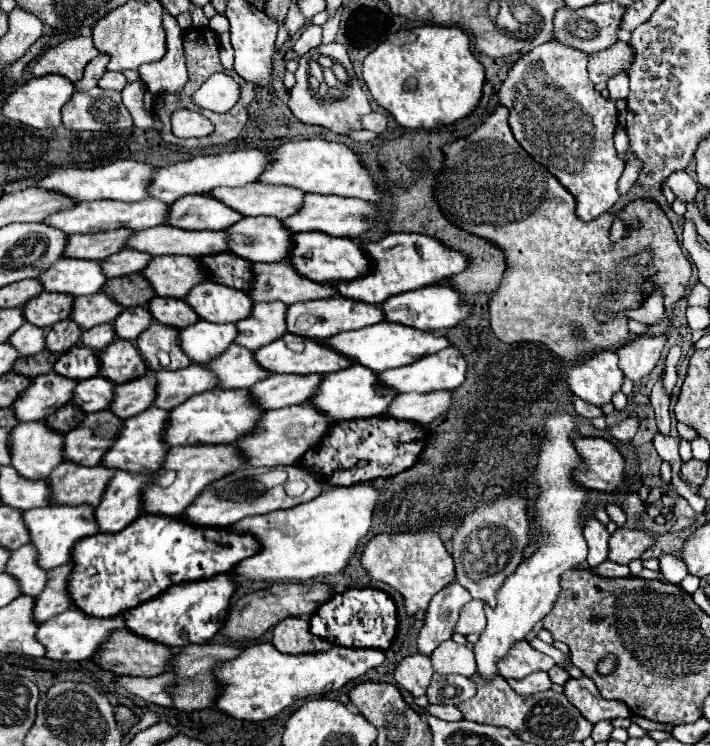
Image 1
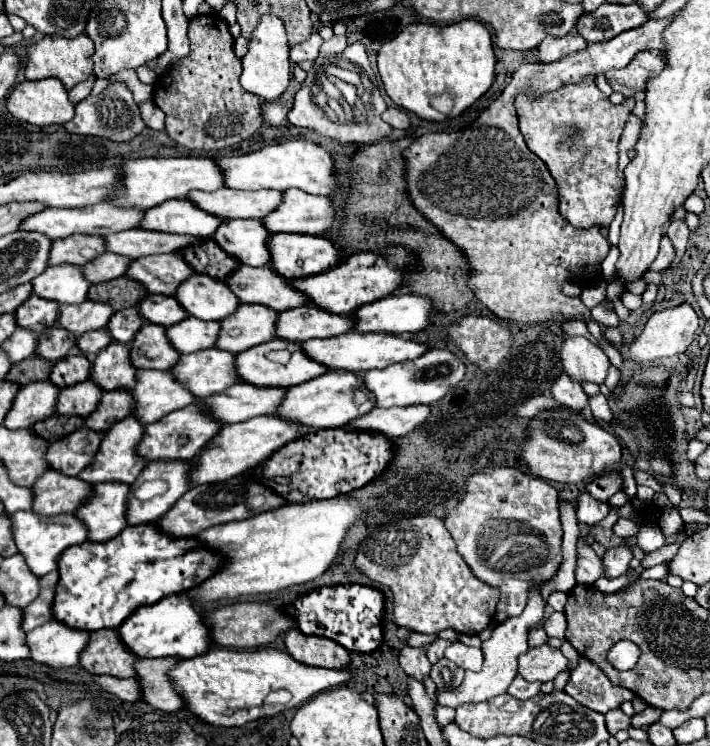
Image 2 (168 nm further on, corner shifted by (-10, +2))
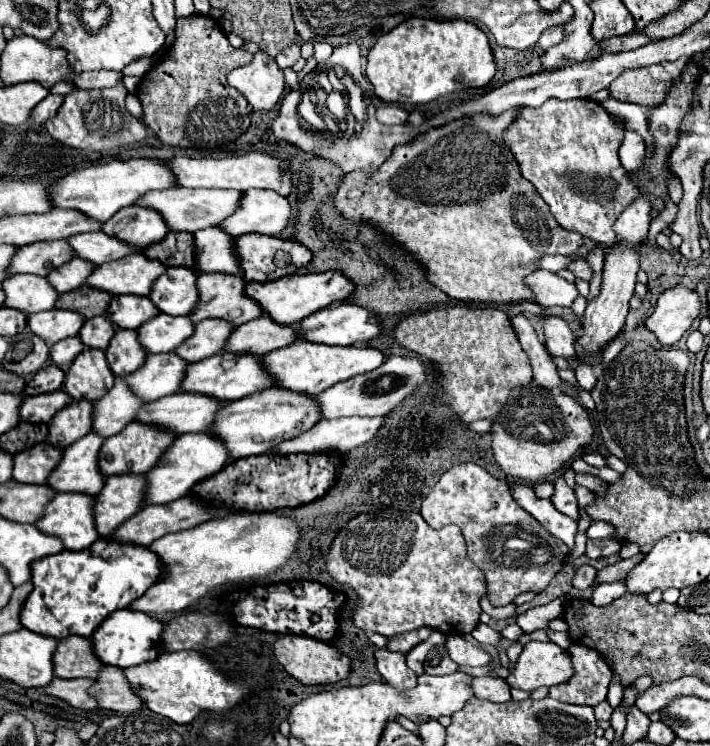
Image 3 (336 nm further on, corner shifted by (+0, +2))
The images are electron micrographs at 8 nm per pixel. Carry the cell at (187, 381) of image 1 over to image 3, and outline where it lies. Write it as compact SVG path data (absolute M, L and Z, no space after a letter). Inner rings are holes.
M118 376L112 390L104 394L98 402L92 402L92 432L102 438L118 434L126 424L130 424L140 410L140 400L128 390L128 386Z

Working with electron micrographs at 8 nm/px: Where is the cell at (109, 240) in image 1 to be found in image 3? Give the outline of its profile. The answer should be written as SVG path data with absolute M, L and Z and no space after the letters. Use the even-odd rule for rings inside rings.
M52 240L52 242L34 242L28 246L22 246L14 252L8 274L36 274L36 276L48 276L52 268L62 266L74 258L72 248L66 240Z

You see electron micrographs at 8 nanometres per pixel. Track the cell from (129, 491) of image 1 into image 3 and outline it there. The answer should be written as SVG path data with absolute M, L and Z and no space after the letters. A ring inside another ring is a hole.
M56 494L36 520L36 528L62 540L64 550L84 550L100 536L92 518L92 496Z

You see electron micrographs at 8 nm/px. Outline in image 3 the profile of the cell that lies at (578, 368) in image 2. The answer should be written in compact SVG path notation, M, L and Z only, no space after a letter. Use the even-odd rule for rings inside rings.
M544 316L546 348L552 356L572 358L574 356L574 334L560 316Z

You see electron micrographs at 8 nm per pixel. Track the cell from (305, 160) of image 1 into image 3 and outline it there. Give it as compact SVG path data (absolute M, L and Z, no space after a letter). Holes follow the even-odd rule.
M248 152L244 156L232 156L232 158L222 158L222 160L174 156L174 158L164 158L162 162L172 170L176 184L186 186L186 188L234 188L240 192L250 190L250 188L262 188L262 190L266 188L282 196L288 196L292 190L290 172L286 164L282 164L278 158L272 158L268 154Z

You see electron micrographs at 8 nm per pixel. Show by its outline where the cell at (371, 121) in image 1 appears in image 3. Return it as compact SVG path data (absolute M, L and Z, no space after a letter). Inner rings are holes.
M388 104L376 110L376 118L382 124L404 124L408 120L408 110L404 110L398 104Z

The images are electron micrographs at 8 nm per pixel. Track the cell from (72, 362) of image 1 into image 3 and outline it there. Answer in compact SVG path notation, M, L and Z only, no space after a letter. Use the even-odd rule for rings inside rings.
M48 366L42 368L40 372L36 372L24 388L24 396L38 396L38 394L46 394L46 392L56 392L60 390L64 382L64 372L58 366Z

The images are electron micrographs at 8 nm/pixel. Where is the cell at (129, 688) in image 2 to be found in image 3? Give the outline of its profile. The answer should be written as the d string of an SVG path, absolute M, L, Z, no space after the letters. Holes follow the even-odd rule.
M52 678L52 682L44 688L44 694L64 700L72 708L94 710L96 700L92 700L92 696L88 696L88 686L92 686L92 680L88 680L88 678L74 678L74 680Z

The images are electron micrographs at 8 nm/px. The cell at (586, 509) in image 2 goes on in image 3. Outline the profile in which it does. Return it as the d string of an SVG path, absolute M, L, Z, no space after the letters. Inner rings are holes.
M564 478L554 480L554 494L550 500L556 506L556 510L560 510L562 514L566 514L574 520L578 518L578 500L576 500L572 488L564 482Z

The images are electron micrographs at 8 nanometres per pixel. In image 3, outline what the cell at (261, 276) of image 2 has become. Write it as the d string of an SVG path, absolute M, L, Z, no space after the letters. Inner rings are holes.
M200 274L196 278L198 306L188 314L196 324L204 318L220 318L232 326L240 326L262 316L260 306L244 298L244 280L240 276Z

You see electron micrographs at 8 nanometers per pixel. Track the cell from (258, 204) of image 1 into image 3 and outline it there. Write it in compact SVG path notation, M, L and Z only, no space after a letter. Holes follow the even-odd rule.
M166 188L166 190L152 190L138 198L138 206L150 206L156 210L162 220L166 222L168 230L172 232L190 232L204 230L210 226L218 226L232 210L236 210L236 202L240 198L240 192L236 190L220 190L220 188Z

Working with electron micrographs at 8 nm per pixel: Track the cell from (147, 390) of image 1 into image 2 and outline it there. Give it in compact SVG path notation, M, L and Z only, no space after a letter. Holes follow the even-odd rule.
M128 390L106 392L102 396L102 402L98 404L96 412L86 420L86 426L94 428L94 430L100 430L100 432L106 432L116 422L130 416L134 406L136 406L136 402L134 402L132 392L128 392Z

